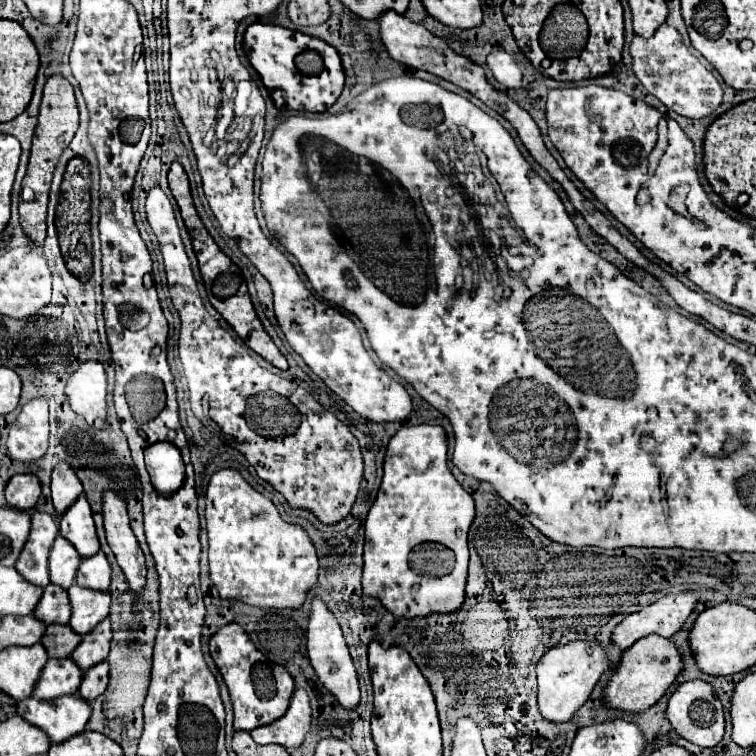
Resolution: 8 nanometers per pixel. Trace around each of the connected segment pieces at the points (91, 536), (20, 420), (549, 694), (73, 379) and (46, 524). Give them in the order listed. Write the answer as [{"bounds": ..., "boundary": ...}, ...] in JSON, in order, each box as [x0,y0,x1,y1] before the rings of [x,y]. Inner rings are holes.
[{"bounds":[60,495,100,557],"boundary":[[[86,495],[74,501],[74,507],[68,507],[64,511],[60,521],[60,531],[76,547],[80,557],[90,557],[100,551],[100,543],[96,537],[96,527]]]},{"bounds":[8,399,48,461],"boundary":[[[46,399],[28,401],[10,427],[8,451],[12,459],[36,461],[48,449],[48,403]]]},{"bounds":[536,641,610,723],"boundary":[[[572,641],[548,649],[536,663],[538,673],[538,709],[550,723],[566,723],[586,703],[600,675],[610,667],[608,655],[596,641]]]},{"bounds":[66,363,106,429],"boundary":[[[82,363],[66,383],[66,397],[72,411],[82,415],[88,425],[102,429],[106,421],[106,371],[102,363]]]},{"bounds":[16,511,58,587],"boundary":[[[34,511],[32,513],[32,529],[28,541],[16,561],[16,569],[24,579],[34,585],[46,587],[48,579],[48,553],[58,535],[58,525],[52,515]]]}]

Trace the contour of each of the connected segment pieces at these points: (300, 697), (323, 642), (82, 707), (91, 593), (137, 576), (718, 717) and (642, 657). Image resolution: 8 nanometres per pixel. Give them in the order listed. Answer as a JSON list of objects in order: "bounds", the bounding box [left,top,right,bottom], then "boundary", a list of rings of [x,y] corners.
[{"bounds":[250,689,312,749],"boundary":[[[296,689],[286,715],[266,727],[258,727],[258,731],[250,731],[250,735],[258,745],[276,743],[286,749],[294,749],[304,741],[304,735],[310,729],[310,713],[312,709],[306,691]]]},{"bounds":[308,597,360,709],"boundary":[[[314,597],[312,603],[312,615],[310,615],[310,623],[308,623],[308,657],[310,663],[318,675],[318,679],[322,681],[322,685],[336,697],[336,701],[344,707],[344,709],[356,709],[358,701],[360,701],[360,689],[358,689],[358,675],[348,651],[348,645],[344,641],[342,629],[336,621],[336,617],[332,615],[332,611],[328,611],[328,607],[324,605],[324,601],[320,597]]]},{"bounds":[18,695,92,743],"boundary":[[[62,695],[50,701],[24,699],[18,703],[18,715],[48,733],[52,743],[62,743],[84,731],[92,707],[80,695]]]},{"bounds":[68,583,110,635],"boundary":[[[74,583],[68,589],[68,595],[70,595],[70,605],[72,605],[70,627],[78,635],[86,635],[102,619],[108,617],[108,609],[110,609],[110,593],[108,591],[96,591],[96,589],[80,587]]]},{"bounds":[102,491,146,593],"boundary":[[[104,491],[102,515],[104,515],[108,545],[114,551],[116,561],[122,567],[122,571],[130,583],[130,589],[134,593],[142,593],[142,587],[146,583],[144,553],[138,545],[136,535],[130,529],[126,499],[116,491]]]},{"bounds":[666,681,724,747],"boundary":[[[686,681],[678,685],[678,689],[672,693],[668,707],[666,707],[666,719],[674,727],[674,731],[684,737],[686,741],[698,745],[698,747],[714,747],[724,737],[724,711],[722,703],[716,697],[716,691],[706,681]]]},{"bounds":[602,635,682,713],"boundary":[[[660,635],[642,637],[630,649],[624,651],[616,671],[608,679],[602,691],[604,707],[618,709],[624,713],[642,713],[666,693],[666,689],[674,683],[680,671],[682,671],[682,659],[670,639],[662,639]]]}]

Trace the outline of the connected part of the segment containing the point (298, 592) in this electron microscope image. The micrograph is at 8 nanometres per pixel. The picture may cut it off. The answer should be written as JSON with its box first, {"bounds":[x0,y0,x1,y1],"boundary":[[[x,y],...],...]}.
{"bounds":[206,469,318,609],"boundary":[[[222,469],[212,475],[206,489],[206,529],[210,539],[210,579],[222,599],[238,599],[254,607],[300,609],[306,593],[318,583],[318,555],[306,531],[282,521],[276,505],[254,491],[234,469]]]}

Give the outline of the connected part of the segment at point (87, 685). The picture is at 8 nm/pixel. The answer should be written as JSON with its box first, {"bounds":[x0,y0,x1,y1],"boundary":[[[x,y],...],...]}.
{"bounds":[78,661,108,701],"boundary":[[[102,661],[94,667],[90,667],[86,673],[84,673],[84,679],[82,679],[82,685],[78,689],[78,693],[82,697],[86,697],[88,701],[94,701],[98,695],[102,695],[108,687],[108,663]]]}

